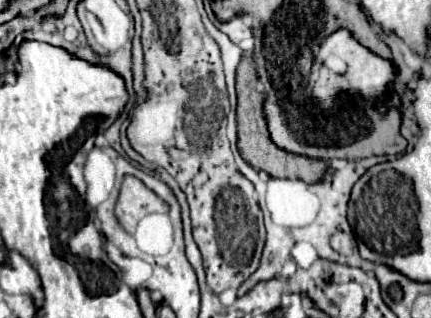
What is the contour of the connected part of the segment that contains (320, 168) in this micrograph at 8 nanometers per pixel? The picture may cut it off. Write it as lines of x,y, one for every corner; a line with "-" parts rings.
243,57
239,67
237,67
237,121
239,121
239,153
241,157
251,163
255,169
261,169
273,177
285,177
285,179
301,179
307,184
319,181
325,175
325,167
327,163
321,159
311,159
311,157
303,157
303,155
295,155
289,151
279,149
267,131
267,121
265,121
265,113
263,113
263,103
265,97
263,93
259,93
255,89
257,83
257,71
253,65
251,57

